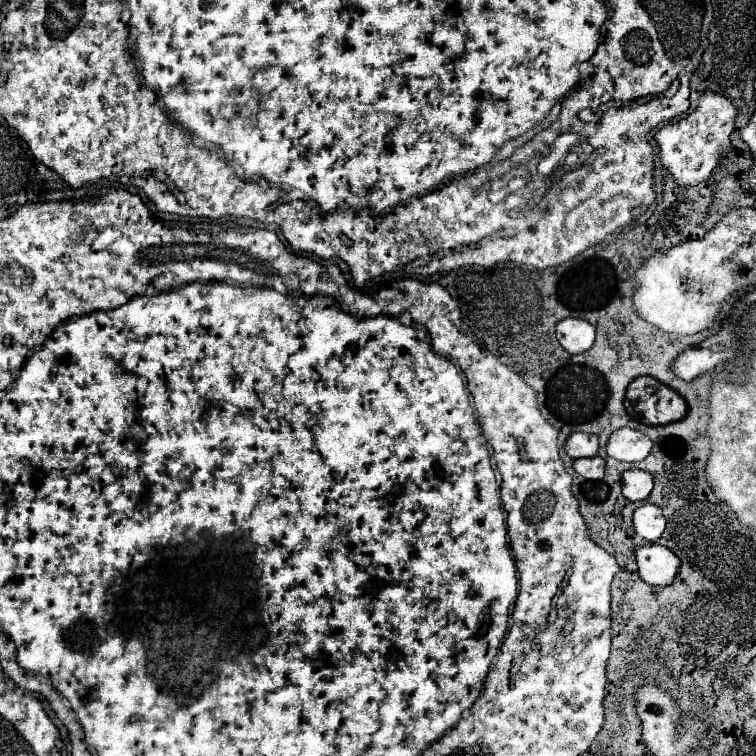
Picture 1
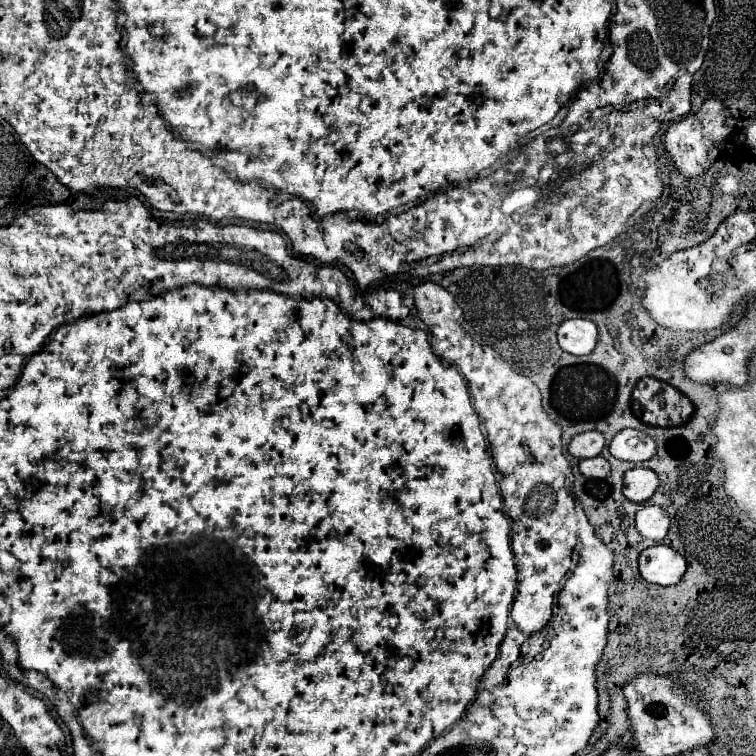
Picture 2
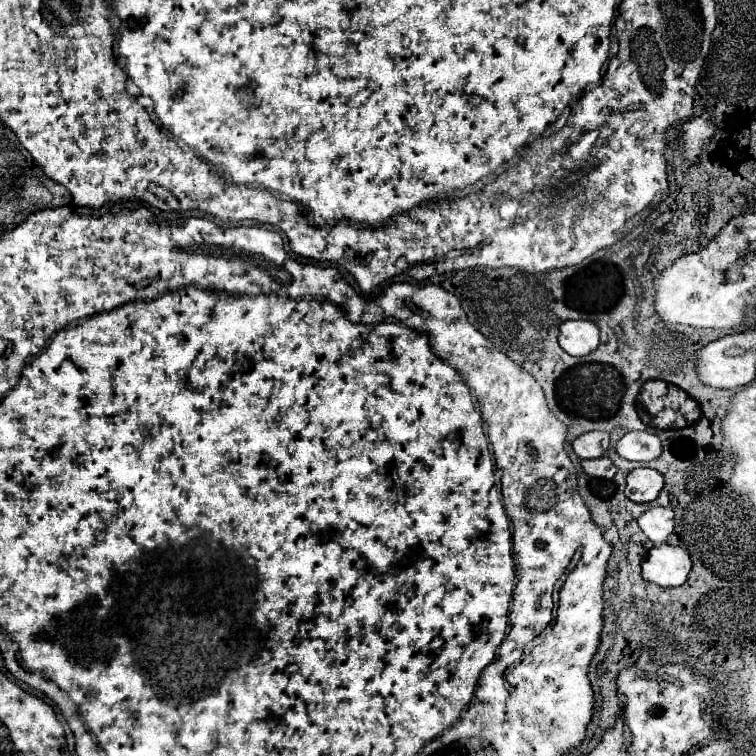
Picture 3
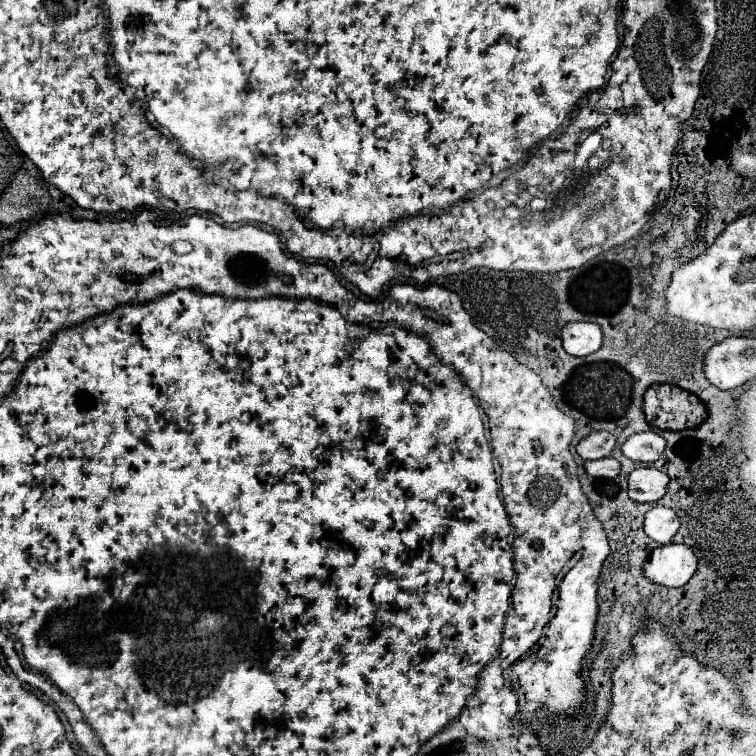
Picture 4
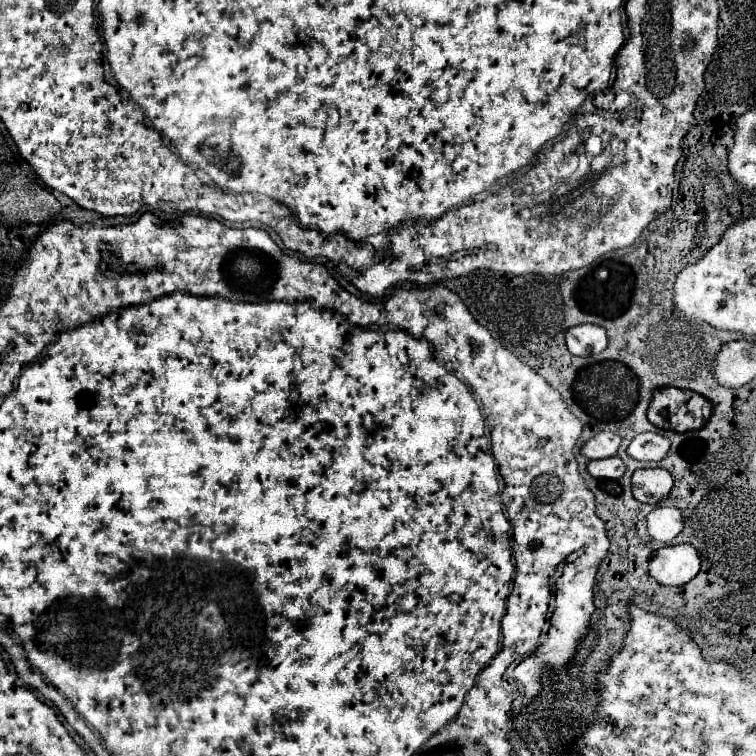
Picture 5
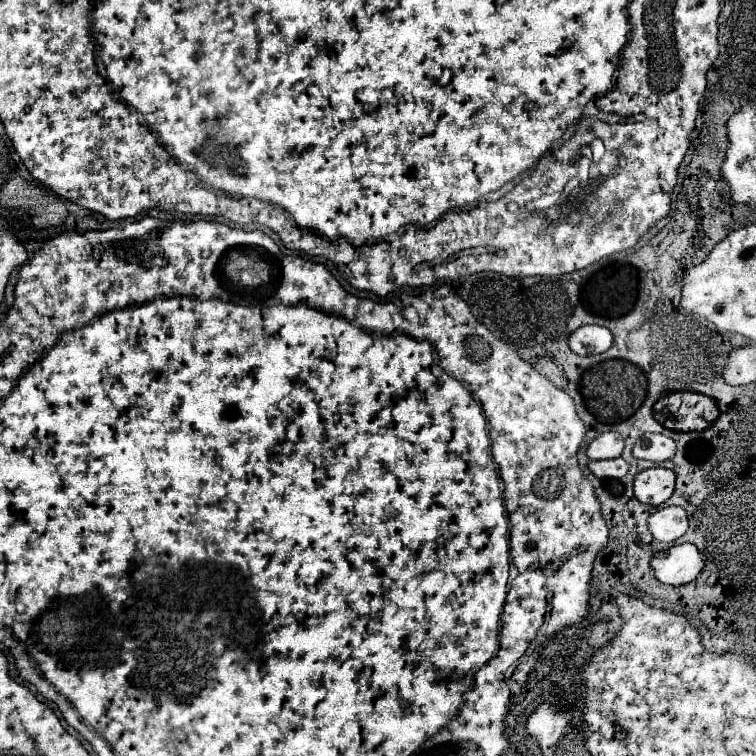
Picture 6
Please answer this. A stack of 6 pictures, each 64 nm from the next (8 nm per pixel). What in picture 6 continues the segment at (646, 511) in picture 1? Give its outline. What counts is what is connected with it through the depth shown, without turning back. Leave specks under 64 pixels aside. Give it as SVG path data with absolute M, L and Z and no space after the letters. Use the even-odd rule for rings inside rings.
M664 506L648 518L650 532L658 542L674 542L688 530L688 514L682 506Z

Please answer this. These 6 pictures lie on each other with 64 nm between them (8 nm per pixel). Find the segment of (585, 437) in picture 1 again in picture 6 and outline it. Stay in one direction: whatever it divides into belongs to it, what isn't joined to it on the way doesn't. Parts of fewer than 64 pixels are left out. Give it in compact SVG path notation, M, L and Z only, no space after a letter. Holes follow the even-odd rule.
M604 432L594 438L594 442L588 446L588 458L590 460L606 460L606 458L618 458L624 452L624 438L616 436L616 432Z

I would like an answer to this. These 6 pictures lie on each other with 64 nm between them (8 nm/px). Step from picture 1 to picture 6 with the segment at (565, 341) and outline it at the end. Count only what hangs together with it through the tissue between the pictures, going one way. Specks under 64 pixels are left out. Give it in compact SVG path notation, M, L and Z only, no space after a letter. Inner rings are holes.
M582 326L568 338L568 344L572 352L580 356L590 356L606 352L612 346L612 340L612 332L604 326Z

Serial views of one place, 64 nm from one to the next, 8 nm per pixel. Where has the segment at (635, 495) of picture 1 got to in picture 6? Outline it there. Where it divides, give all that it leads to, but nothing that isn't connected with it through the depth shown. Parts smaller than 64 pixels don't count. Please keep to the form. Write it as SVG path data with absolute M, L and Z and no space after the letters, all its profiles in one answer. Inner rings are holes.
M648 468L634 478L634 494L648 506L664 504L676 486L676 474L668 468Z

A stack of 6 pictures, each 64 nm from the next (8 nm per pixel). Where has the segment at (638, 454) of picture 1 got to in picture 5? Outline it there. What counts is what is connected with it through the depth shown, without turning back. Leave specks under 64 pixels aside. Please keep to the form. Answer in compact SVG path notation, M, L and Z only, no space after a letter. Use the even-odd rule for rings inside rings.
M644 432L638 434L628 450L626 450L634 460L648 460L648 462L660 462L668 456L670 452L670 440L662 434L656 432Z

